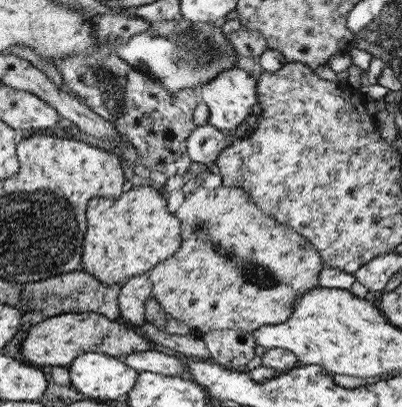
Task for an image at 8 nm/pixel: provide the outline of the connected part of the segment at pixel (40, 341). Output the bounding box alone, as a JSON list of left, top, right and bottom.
[18,312,155,366]

